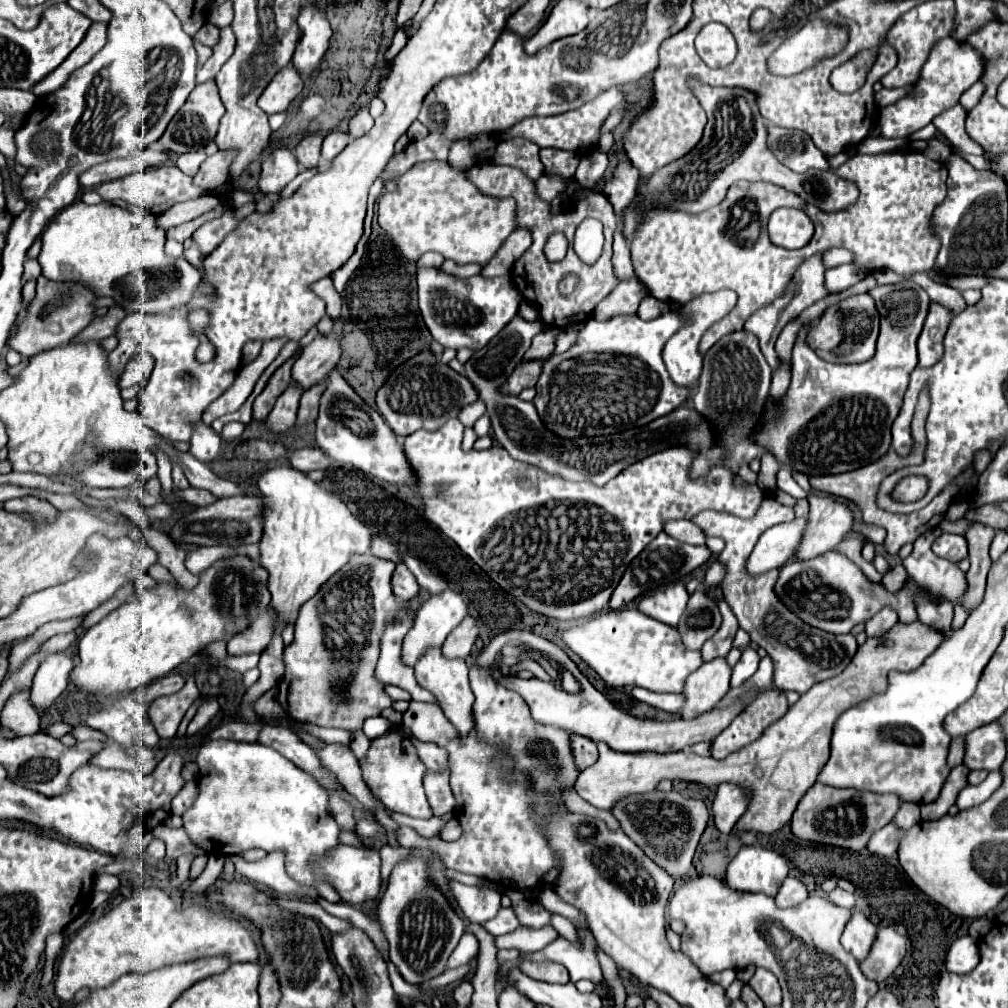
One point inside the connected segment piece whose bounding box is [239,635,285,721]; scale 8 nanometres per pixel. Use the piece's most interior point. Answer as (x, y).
(271, 666)

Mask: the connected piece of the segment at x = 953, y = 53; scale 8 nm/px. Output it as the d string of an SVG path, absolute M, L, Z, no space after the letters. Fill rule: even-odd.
M945 37L945 39L937 41L927 63L923 65L921 79L911 89L911 93L917 95L917 101L897 101L893 105L883 107L883 111L881 111L881 135L887 139L901 139L901 137L911 135L913 131L923 129L925 125L929 125L933 121L933 117L937 117L945 109L951 109L953 105L957 105L959 97L973 83L979 81L981 73L983 73L983 59L971 45L957 41L953 37Z

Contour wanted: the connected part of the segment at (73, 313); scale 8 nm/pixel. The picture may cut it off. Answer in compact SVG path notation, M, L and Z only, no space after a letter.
M41 275L37 279L37 295L29 305L27 321L21 325L19 333L11 339L11 349L19 351L23 357L35 357L37 353L43 353L43 349L55 349L67 345L95 317L95 307L91 305L93 299L95 293L81 283L73 281L57 283Z

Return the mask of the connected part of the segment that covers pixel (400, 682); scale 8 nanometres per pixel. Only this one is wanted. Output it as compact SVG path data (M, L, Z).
M407 603L405 613L399 613L397 617L389 619L385 633L381 635L381 657L375 667L375 677L377 677L377 681L381 681L385 685L397 685L397 687L409 691L413 701L435 703L435 697L429 691L425 691L423 687L419 687L419 683L415 681L413 669L409 669L401 663L401 643L403 643L403 637L407 635L407 631L413 627L415 615L417 615L417 611L411 609Z

